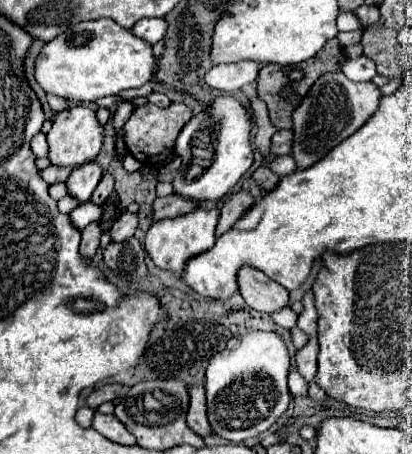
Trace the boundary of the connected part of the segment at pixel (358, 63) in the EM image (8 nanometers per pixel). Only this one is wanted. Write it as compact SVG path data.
M362 55L362 57L346 61L346 65L342 67L342 73L350 81L372 81L372 77L376 75L376 65Z

